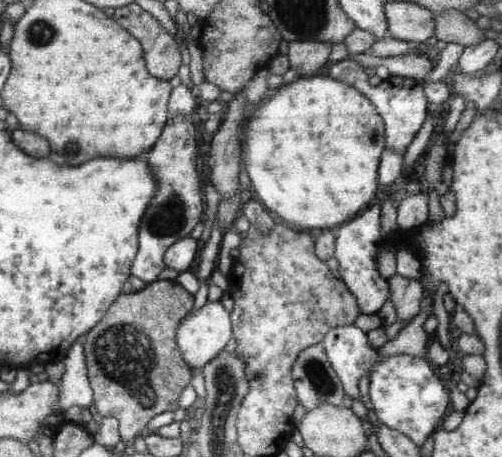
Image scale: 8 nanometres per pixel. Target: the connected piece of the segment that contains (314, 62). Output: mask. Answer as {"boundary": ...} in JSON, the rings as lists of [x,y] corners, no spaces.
{"boundary":[[[290,42],[286,55],[290,68],[300,77],[317,74],[329,61],[330,53],[329,42]]]}

